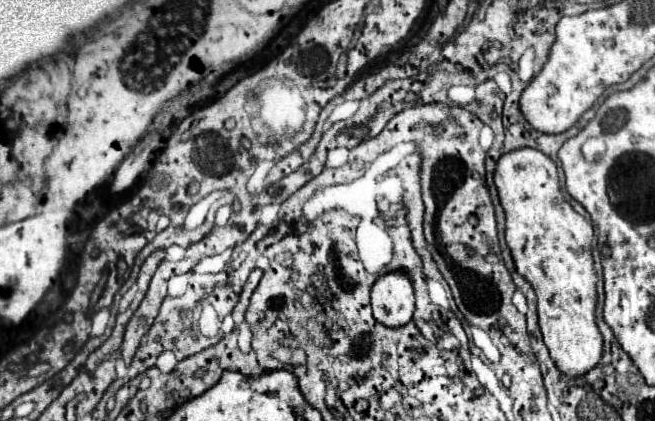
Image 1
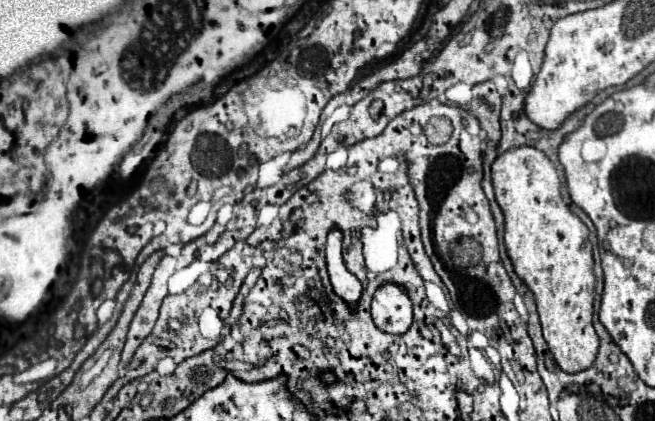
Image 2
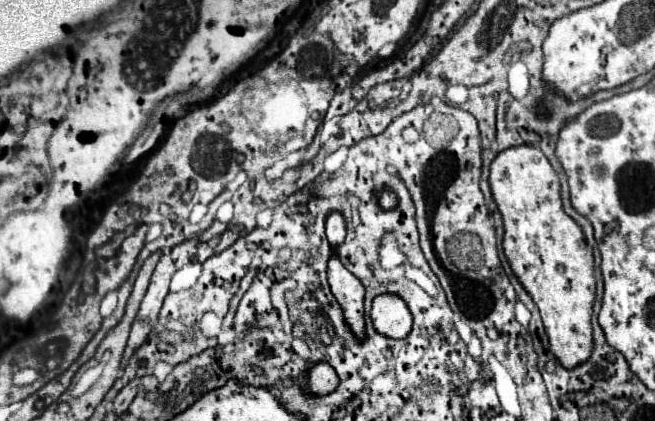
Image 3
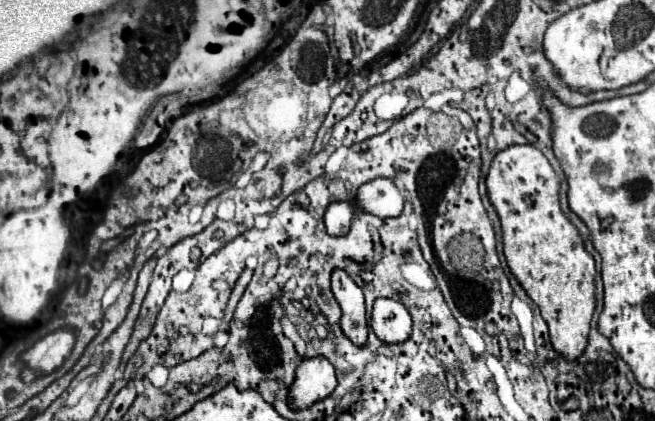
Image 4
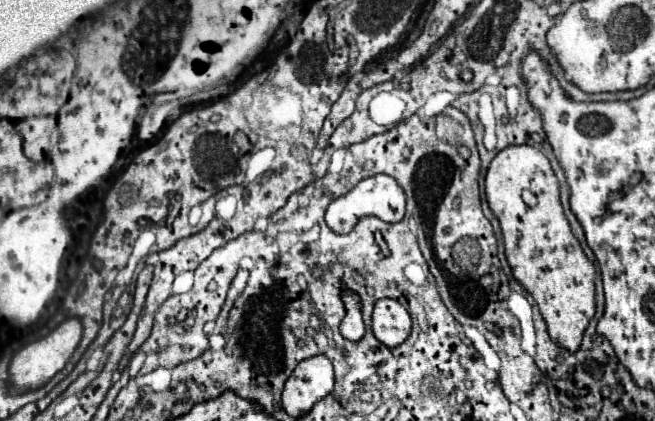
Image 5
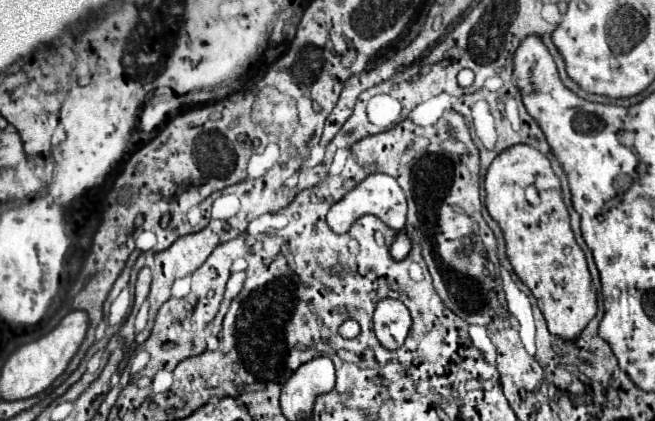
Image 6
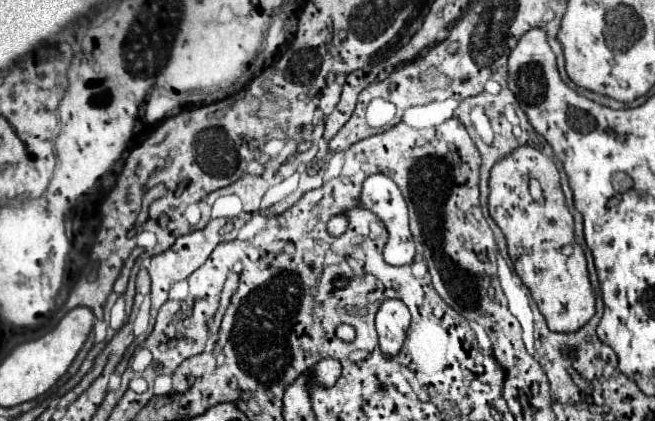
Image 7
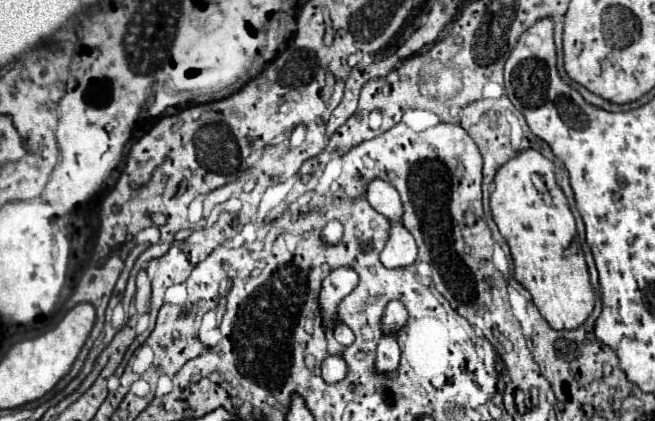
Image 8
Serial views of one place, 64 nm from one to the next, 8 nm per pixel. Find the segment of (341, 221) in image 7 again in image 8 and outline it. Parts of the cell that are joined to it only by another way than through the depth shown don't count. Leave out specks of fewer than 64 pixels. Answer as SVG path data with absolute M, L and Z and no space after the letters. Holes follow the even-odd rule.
M332 220L332 222L328 222L326 224L326 228L324 228L324 232L322 232L322 236L326 238L326 242L330 242L330 244L336 244L340 238L342 238L342 224L338 222L338 220Z

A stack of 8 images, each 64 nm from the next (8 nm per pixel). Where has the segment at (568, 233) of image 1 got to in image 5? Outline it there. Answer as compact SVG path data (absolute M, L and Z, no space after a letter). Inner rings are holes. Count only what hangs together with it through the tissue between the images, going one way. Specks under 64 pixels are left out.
M508 146L502 152L496 154L496 158L490 162L488 174L486 174L486 198L500 220L502 226L502 236L504 236L504 246L506 246L506 260L512 268L514 278L524 286L524 290L534 298L534 302L540 308L542 318L548 324L548 334L550 338L562 346L568 352L576 352L580 348L584 330L588 328L588 322L592 320L596 312L594 304L594 264L586 258L580 242L576 240L562 204L560 204L560 188L558 180L550 168L548 158L534 146ZM524 190L534 190L538 204L534 208L526 206L522 200Z

